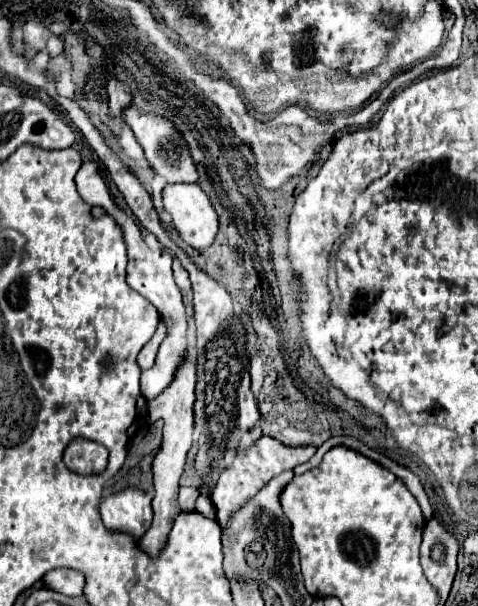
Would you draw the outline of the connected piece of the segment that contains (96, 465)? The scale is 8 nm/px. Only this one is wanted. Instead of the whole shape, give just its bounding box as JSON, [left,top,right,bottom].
[63,437,107,473]

